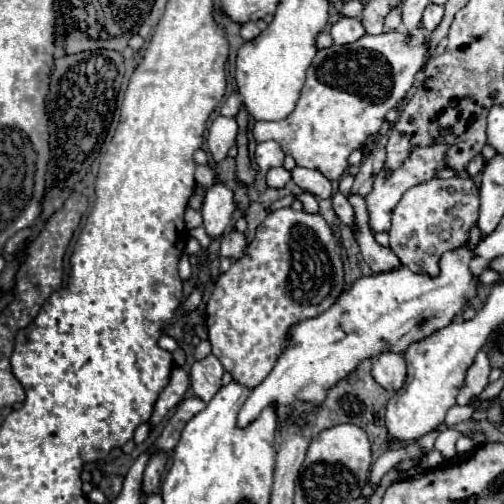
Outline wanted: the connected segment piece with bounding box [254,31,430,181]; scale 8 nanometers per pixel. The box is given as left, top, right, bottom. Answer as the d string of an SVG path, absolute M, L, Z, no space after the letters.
M388 31L382 35L364 35L348 45L332 45L320 49L308 67L306 83L298 99L296 109L282 121L256 121L254 137L258 143L276 141L286 155L296 159L298 167L316 169L326 179L334 181L344 175L348 169L348 155L360 147L372 133L378 133L386 113L410 91L416 81L416 73L426 65L430 53L430 41L424 39L418 45L410 45L410 33L406 31Z

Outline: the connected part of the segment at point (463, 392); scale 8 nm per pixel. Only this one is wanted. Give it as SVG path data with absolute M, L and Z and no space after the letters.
M478 351L474 363L468 367L466 371L466 379L464 385L458 393L458 405L468 405L468 401L476 395L480 395L484 391L484 387L488 385L488 375L490 375L490 363L484 351Z

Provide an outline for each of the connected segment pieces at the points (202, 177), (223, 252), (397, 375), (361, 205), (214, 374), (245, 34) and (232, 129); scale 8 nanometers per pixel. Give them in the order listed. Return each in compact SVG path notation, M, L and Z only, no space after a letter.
M198 165L196 167L196 183L202 187L212 187L214 185L214 169L210 165Z
M232 229L228 235L224 235L224 239L222 239L222 243L220 243L218 255L220 255L220 257L238 259L238 257L242 257L244 249L246 249L246 237L240 235L240 233L236 233L236 231Z
M382 353L373 362L372 377L384 387L398 391L406 379L406 363L404 357L396 353Z
M348 195L350 205L354 207L354 239L360 247L360 253L364 261L370 265L374 273L382 273L386 269L396 269L400 265L398 255L390 247L382 247L380 243L374 241L374 233L370 229L370 219L368 219L368 209L366 201L362 195Z
M212 354L195 362L190 371L190 387L194 395L208 403L222 387L220 385L222 375L224 375L224 368Z
M258 19L258 21L248 21L248 23L244 23L244 25L242 25L240 35L242 35L242 39L250 41L250 39L258 37L266 27L268 27L268 25L266 25L262 19Z
M222 115L216 117L216 121L212 123L212 127L208 131L208 149L216 163L226 159L228 149L236 143L236 133L238 133L236 119L222 117Z

